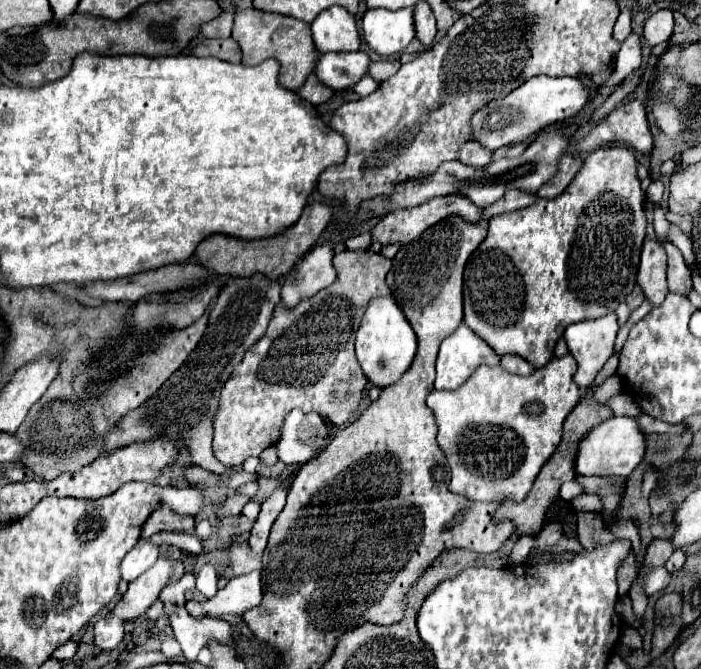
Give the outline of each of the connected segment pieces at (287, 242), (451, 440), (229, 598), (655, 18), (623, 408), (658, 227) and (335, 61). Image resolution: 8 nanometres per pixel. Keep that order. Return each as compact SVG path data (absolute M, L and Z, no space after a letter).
M312 204L306 206L300 220L290 226L288 230L284 230L282 234L274 236L274 238L266 238L266 240L236 240L236 238L228 238L222 234L214 234L210 238L206 238L204 242L200 242L200 246L196 248L196 258L200 260L200 264L204 268L210 268L212 272L220 272L228 274L228 276L240 276L240 278L250 278L254 274L264 274L270 280L278 280L284 274L288 274L292 270L292 266L316 244L316 240L320 238L320 234L324 232L324 228L328 226L332 216L330 206L324 204Z
M566 354L562 358L552 358L546 366L538 368L530 376L510 374L502 366L480 366L460 388L432 390L426 398L426 404L436 416L438 446L442 448L450 466L450 490L478 502L522 502L530 492L542 464L546 464L548 456L558 448L566 416L580 402L580 388L572 380L574 372L576 360Z
M254 570L250 574L230 578L230 582L208 600L190 598L186 602L186 610L196 620L220 618L226 614L242 616L246 610L258 606L260 602L262 602L262 578L260 572Z
M660 10L656 14L652 14L646 20L644 26L644 42L648 46L658 46L662 42L666 42L672 36L672 28L674 28L674 18L670 10Z
M620 393L606 402L614 416L636 417L641 414L640 406L630 395Z
M654 206L654 230L656 230L658 238L666 240L668 228L670 228L670 222L664 218L664 210L660 206Z
M328 52L318 58L316 76L332 90L348 90L368 72L368 66L370 58L366 52Z

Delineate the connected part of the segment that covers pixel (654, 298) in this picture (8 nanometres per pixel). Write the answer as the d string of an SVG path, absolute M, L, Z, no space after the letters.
M646 238L642 248L642 260L638 268L638 286L642 288L646 300L652 302L652 306L662 304L668 294L666 252L658 242L650 238Z

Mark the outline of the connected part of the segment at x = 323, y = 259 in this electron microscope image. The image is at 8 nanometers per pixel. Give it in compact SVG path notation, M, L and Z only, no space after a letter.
M330 244L312 248L294 268L296 282L282 284L282 302L290 308L298 304L298 300L314 296L314 292L330 286L336 280L332 258L334 258L334 248Z

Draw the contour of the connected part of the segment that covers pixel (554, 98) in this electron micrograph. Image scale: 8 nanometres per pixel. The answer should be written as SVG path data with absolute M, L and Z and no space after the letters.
M544 74L534 76L516 90L512 90L506 98L492 100L474 114L472 118L474 140L484 144L484 148L488 150L528 142L530 136L538 134L544 126L564 122L576 116L588 104L588 98L590 84L584 78L550 78Z

